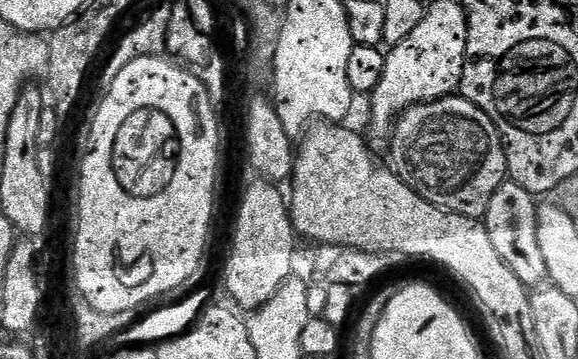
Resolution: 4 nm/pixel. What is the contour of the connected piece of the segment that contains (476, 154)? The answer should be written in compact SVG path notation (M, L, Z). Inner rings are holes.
M460 94L406 109L390 138L389 163L398 177L431 204L461 216L485 217L492 194L507 179L502 135L484 110Z

